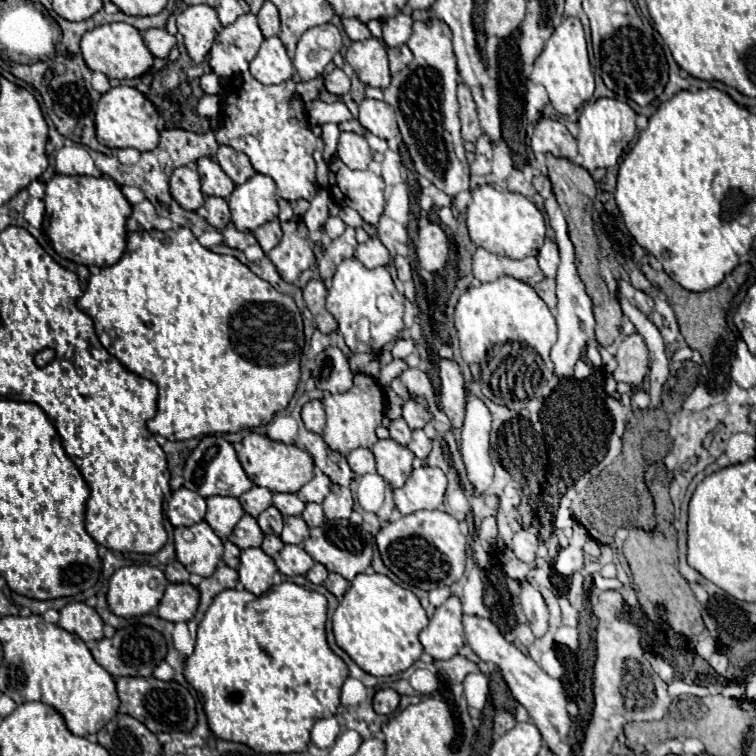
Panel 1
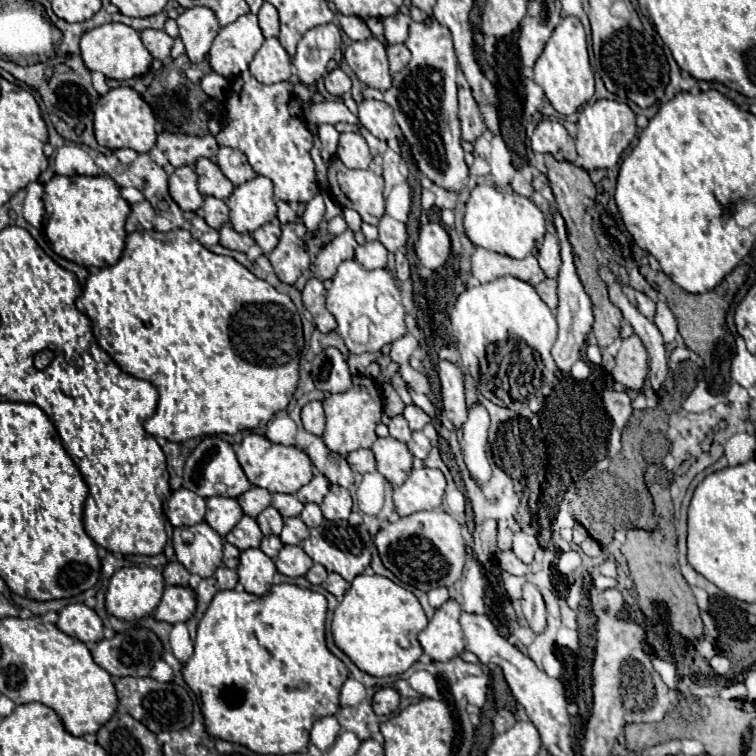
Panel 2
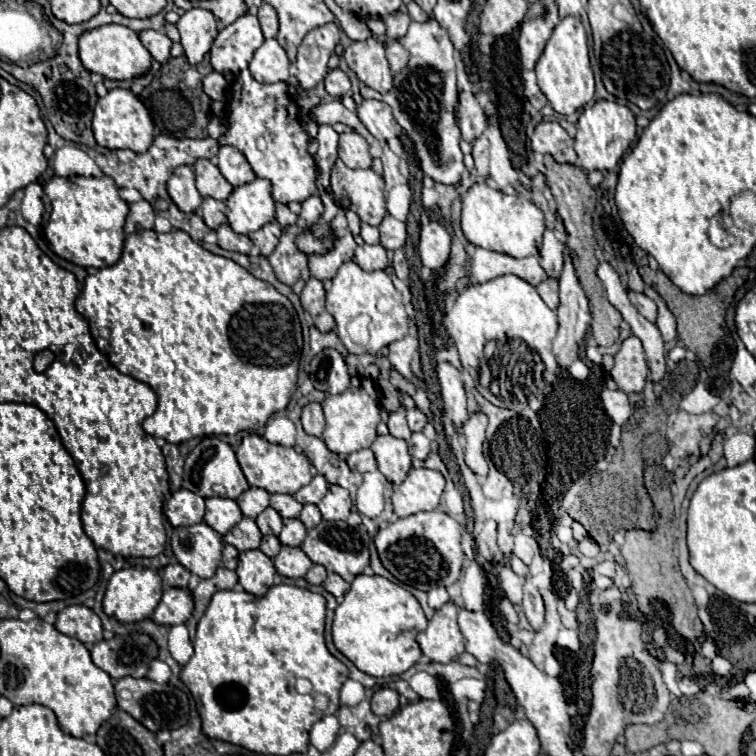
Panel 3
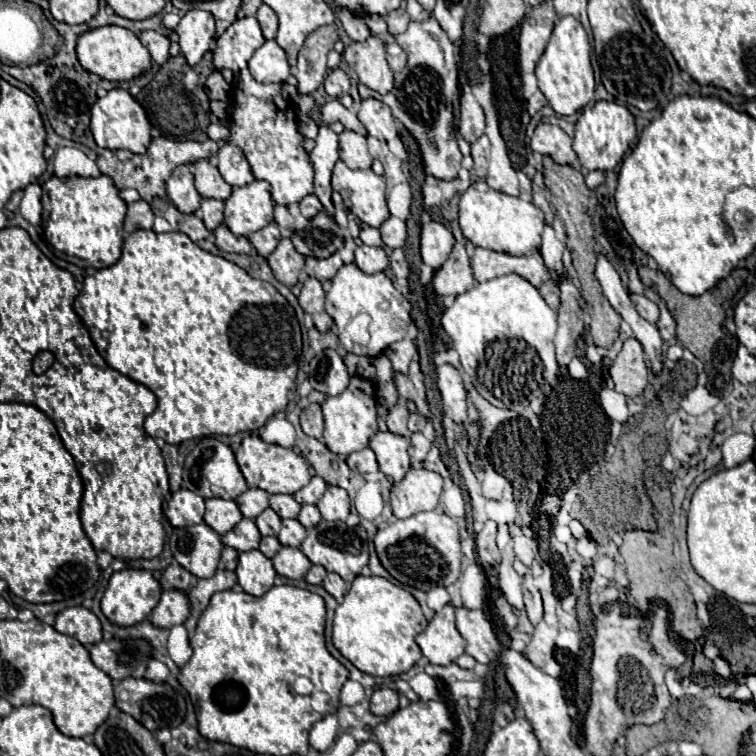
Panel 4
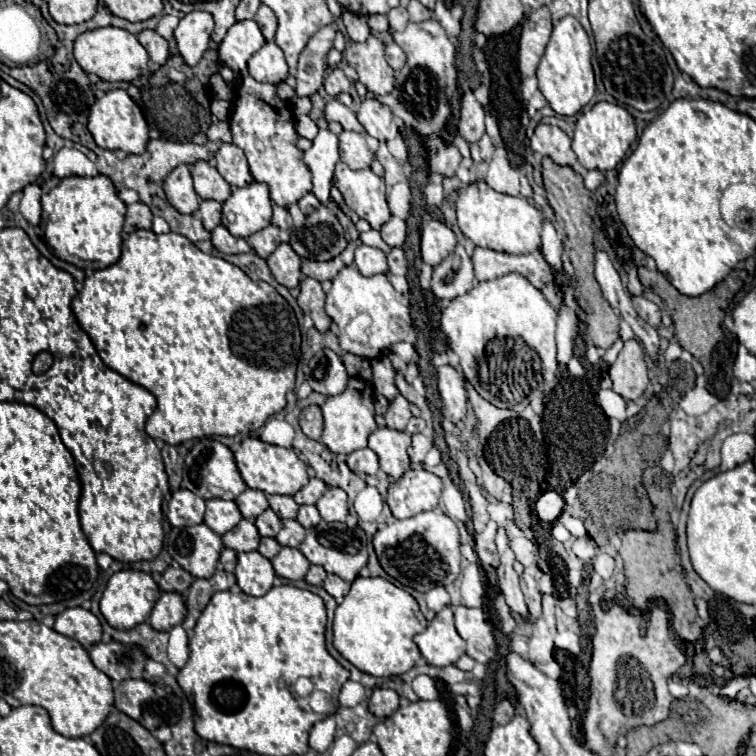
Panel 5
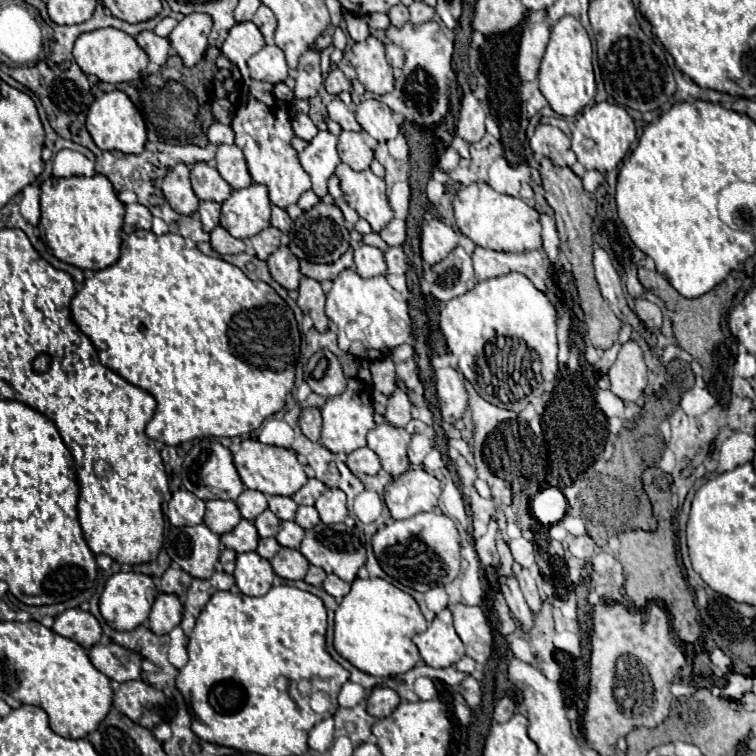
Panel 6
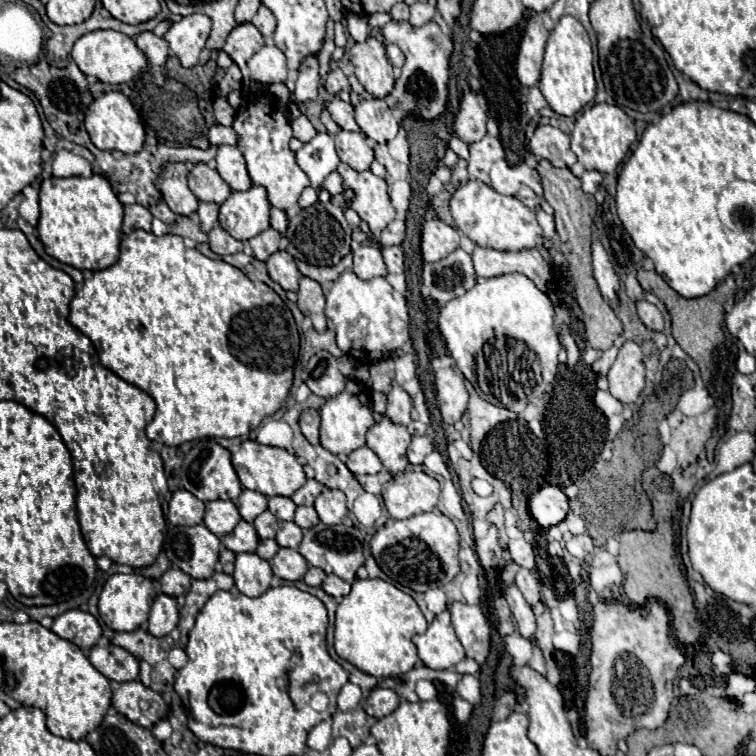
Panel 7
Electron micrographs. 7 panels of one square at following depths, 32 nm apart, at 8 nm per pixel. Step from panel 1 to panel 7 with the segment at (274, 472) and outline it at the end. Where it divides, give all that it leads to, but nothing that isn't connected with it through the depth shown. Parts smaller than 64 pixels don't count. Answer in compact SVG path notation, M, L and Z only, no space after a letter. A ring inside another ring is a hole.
M254 440L242 442L240 450L236 454L232 454L232 464L234 464L234 470L240 478L240 484L246 490L256 490L264 496L292 496L306 482L304 470L298 464L294 454L286 452L284 448L262 446Z

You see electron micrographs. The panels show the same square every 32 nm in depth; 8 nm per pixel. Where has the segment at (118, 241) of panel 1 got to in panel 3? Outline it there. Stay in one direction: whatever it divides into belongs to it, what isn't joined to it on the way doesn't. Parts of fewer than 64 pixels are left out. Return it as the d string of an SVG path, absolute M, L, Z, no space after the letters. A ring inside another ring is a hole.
M52 176L44 184L42 202L44 236L52 244L56 256L82 268L106 268L118 262L124 244L124 218L128 214L128 204L118 196L118 188L110 176Z

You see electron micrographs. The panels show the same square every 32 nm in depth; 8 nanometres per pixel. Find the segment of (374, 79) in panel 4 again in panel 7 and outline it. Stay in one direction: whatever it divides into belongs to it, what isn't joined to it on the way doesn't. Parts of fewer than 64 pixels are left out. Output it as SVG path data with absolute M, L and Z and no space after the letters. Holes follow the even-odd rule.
M368 38L362 44L350 48L350 62L354 64L356 78L368 94L374 98L384 98L394 88L392 64L386 58L384 44L376 38Z

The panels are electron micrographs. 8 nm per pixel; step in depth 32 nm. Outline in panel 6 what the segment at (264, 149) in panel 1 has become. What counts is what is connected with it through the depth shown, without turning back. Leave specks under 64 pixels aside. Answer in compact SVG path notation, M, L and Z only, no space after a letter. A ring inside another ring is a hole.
M252 78L240 84L240 106L234 112L232 128L236 132L236 146L244 152L248 162L248 172L256 184L268 188L270 202L278 208L288 208L298 202L300 194L310 188L310 176L298 162L298 152L290 146L294 138L292 118L288 106L274 98L272 86L256 82Z

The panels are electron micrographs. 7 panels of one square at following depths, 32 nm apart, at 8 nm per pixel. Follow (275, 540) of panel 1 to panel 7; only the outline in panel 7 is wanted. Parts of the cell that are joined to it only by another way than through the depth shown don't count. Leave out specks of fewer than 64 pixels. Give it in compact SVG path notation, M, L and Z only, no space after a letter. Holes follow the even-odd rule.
M260 540L260 544L258 544L258 548L256 548L256 554L260 556L260 558L264 558L264 560L270 560L276 552L278 552L278 544L274 542L274 540Z

